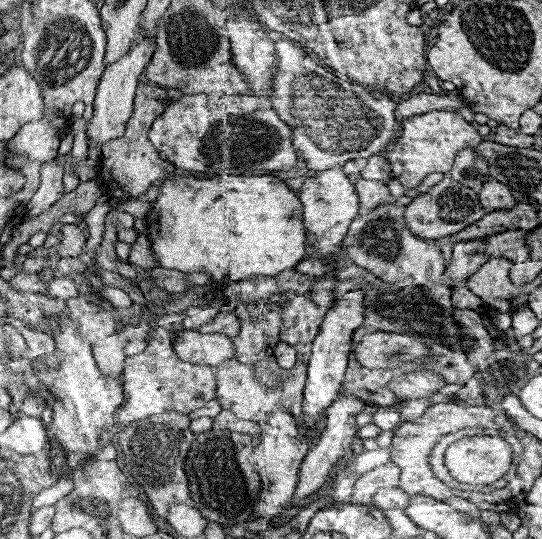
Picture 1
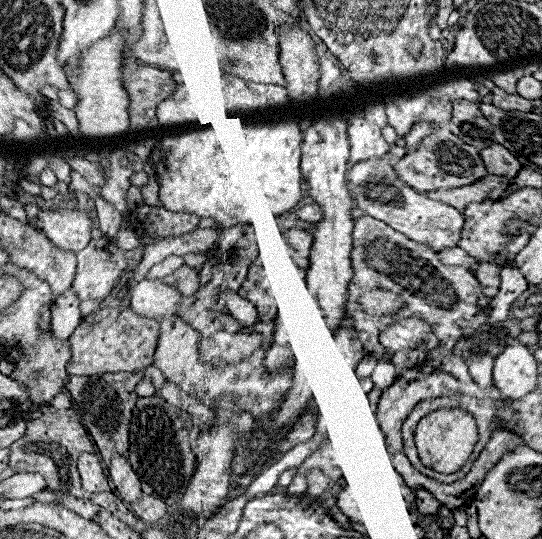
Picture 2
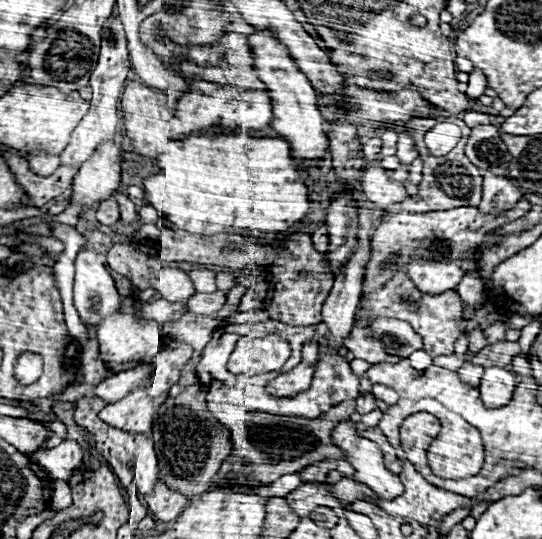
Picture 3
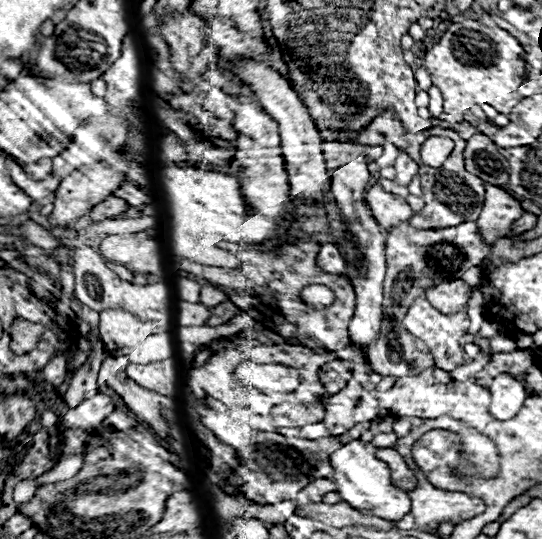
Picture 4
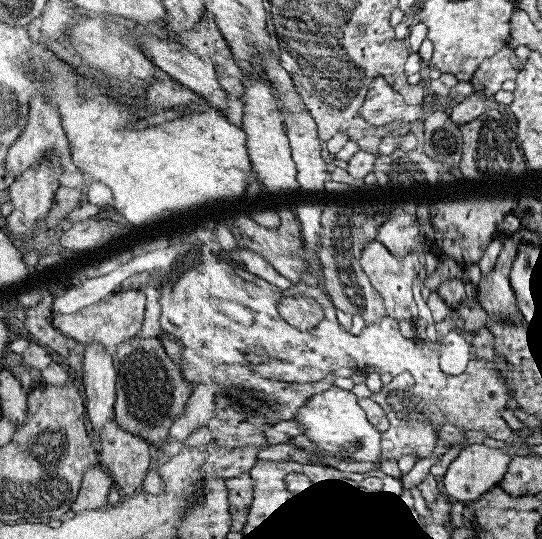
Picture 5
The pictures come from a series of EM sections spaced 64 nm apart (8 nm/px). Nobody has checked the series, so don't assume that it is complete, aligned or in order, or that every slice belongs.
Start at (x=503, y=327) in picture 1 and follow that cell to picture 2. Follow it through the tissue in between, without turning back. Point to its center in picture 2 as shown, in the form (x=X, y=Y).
(x=490, y=274)

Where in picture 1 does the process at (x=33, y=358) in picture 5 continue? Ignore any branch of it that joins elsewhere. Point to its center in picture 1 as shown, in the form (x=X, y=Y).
(x=27, y=435)

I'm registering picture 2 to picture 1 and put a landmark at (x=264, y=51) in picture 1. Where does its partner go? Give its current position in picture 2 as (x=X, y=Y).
(x=309, y=56)

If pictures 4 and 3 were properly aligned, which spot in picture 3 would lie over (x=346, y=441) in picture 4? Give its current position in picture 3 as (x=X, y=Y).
(x=338, y=417)

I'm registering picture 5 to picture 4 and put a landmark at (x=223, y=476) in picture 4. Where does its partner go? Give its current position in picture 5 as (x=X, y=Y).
(x=186, y=417)

